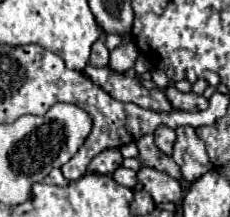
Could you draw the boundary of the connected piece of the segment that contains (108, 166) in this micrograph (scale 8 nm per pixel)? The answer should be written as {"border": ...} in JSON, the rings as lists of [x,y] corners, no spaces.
{"border":[[[106,149],[100,155],[96,155],[90,165],[88,171],[90,173],[104,173],[104,175],[112,175],[118,167],[122,165],[122,155],[118,149]]]}

